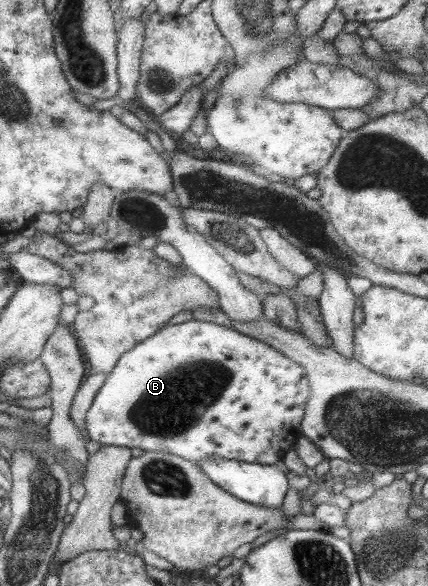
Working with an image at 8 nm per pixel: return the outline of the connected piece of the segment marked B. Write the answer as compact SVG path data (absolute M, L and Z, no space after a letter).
M195 321L170 325L165 327L155 337L140 343L135 349L126 353L120 364L110 374L106 385L90 408L87 417L87 429L91 439L104 443L106 446L118 445L122 447L140 447L146 452L168 452L188 458L199 464L200 460L215 460L224 458L227 460L247 461L264 465L281 465L286 452L292 448L297 437L301 436L300 424L305 416L305 409L310 398L309 379L305 375L305 369L292 362L274 347L239 333L230 327L222 327L210 321Z

